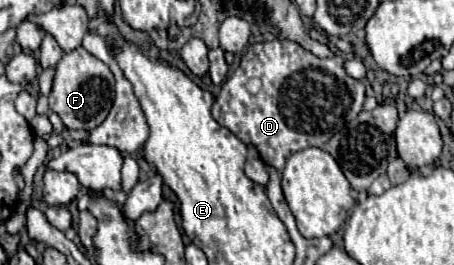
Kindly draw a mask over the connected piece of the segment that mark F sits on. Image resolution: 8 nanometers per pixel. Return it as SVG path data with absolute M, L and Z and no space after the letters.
M77 47L71 53L65 53L55 67L53 89L49 95L49 109L57 113L67 129L85 129L91 131L101 125L113 105L115 95L115 77L111 69L87 53L83 47Z

